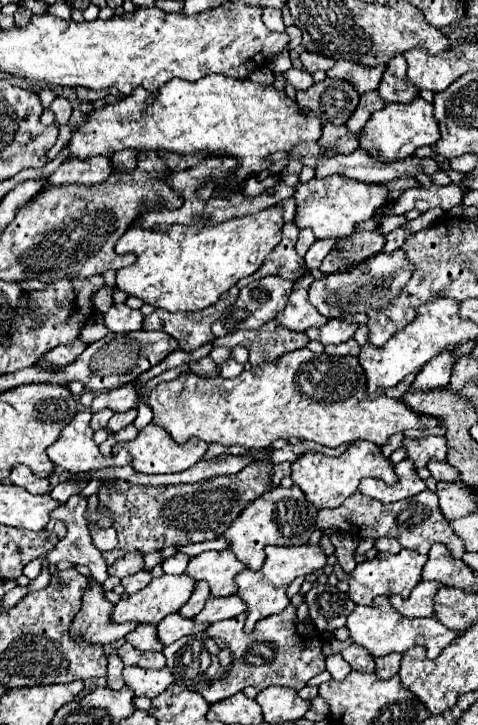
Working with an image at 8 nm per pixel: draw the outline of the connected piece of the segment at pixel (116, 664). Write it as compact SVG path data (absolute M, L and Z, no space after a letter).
M112 652L112 654L108 656L108 676L106 676L106 680L108 680L108 688L112 688L112 690L120 690L120 688L124 686L124 680L122 680L122 668L124 668L122 660Z

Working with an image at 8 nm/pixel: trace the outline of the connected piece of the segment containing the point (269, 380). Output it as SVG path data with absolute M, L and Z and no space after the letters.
M308 348L288 352L286 356L262 364L252 366L250 370L242 372L238 378L198 378L196 374L186 374L184 378L176 378L172 382L160 382L154 392L150 394L150 408L154 412L152 424L164 428L172 440L184 444L188 438L196 436L206 444L222 444L242 446L242 448L268 448L278 438L300 438L300 440L314 440L328 448L338 448L344 442L354 440L368 440L378 446L384 446L388 438L396 432L406 432L410 428L434 428L438 422L430 416L420 416L402 400L384 396L382 390L374 394L366 394L364 370L354 356L328 356L328 354L314 354Z

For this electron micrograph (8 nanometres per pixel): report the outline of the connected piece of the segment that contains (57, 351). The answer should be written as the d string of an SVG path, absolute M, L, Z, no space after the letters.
M78 338L66 346L60 346L60 348L54 348L52 352L48 352L44 358L40 358L38 362L44 362L44 364L54 364L54 366L66 366L70 364L72 360L76 360L82 352L84 352L86 344L80 342Z

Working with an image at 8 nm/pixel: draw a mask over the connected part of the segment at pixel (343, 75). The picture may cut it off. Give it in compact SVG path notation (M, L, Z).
M338 60L336 66L330 68L326 74L328 74L328 78L340 78L340 80L350 82L356 88L356 92L360 92L360 96L362 96L364 92L378 88L384 68L386 66L370 68L370 66L360 66L360 64L352 64L346 60Z

